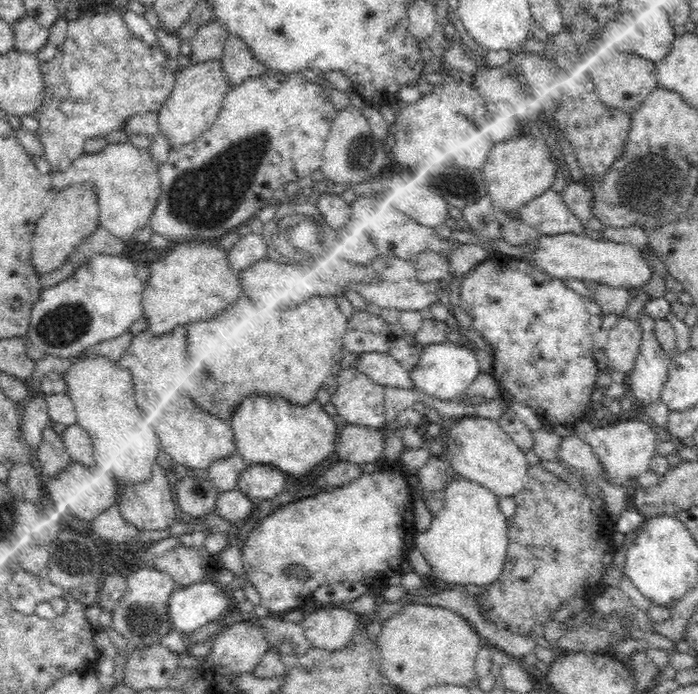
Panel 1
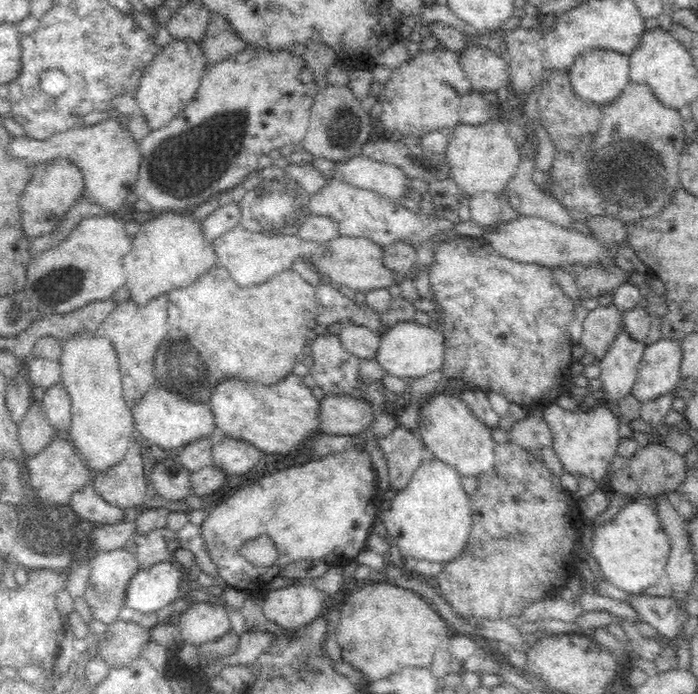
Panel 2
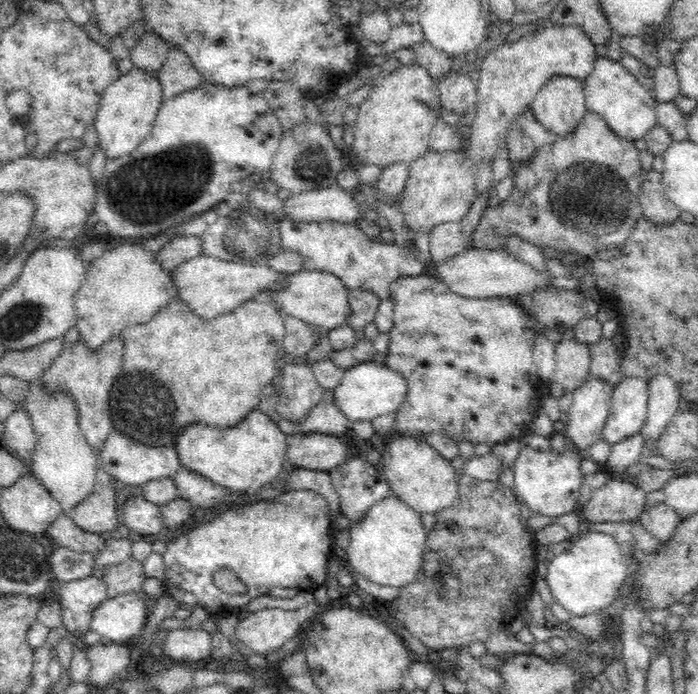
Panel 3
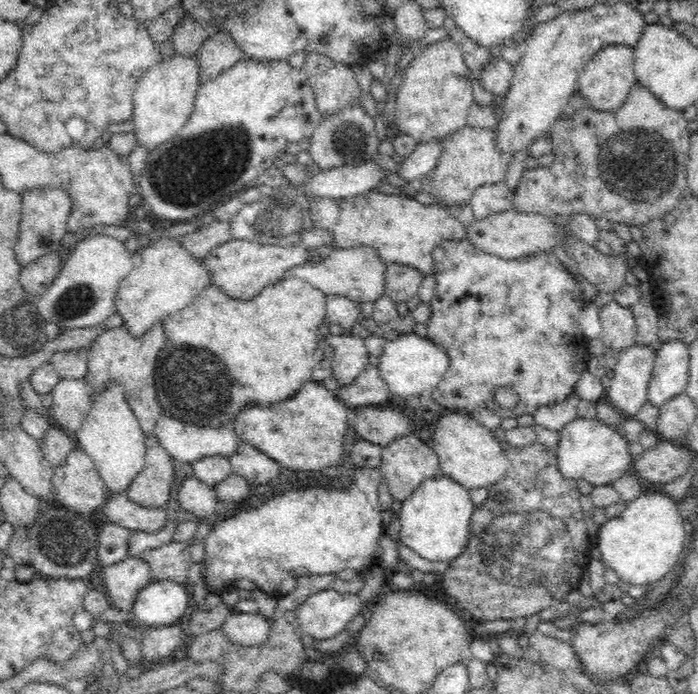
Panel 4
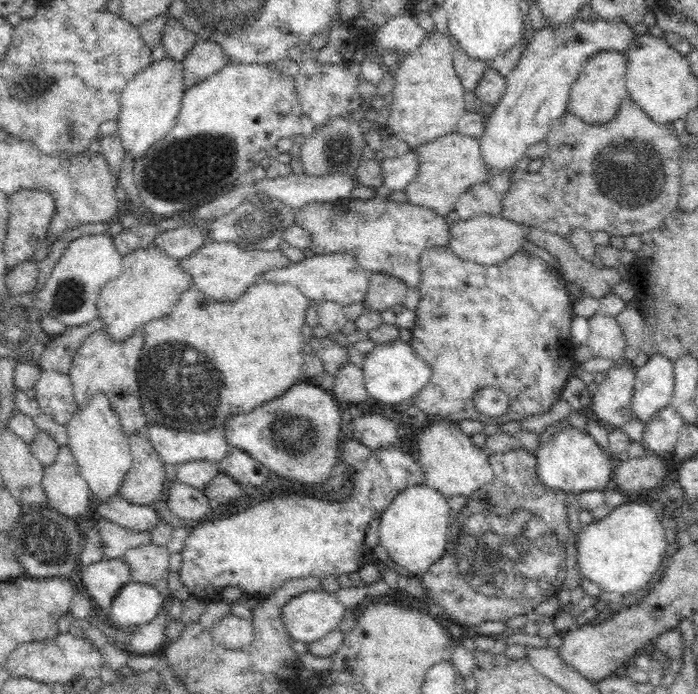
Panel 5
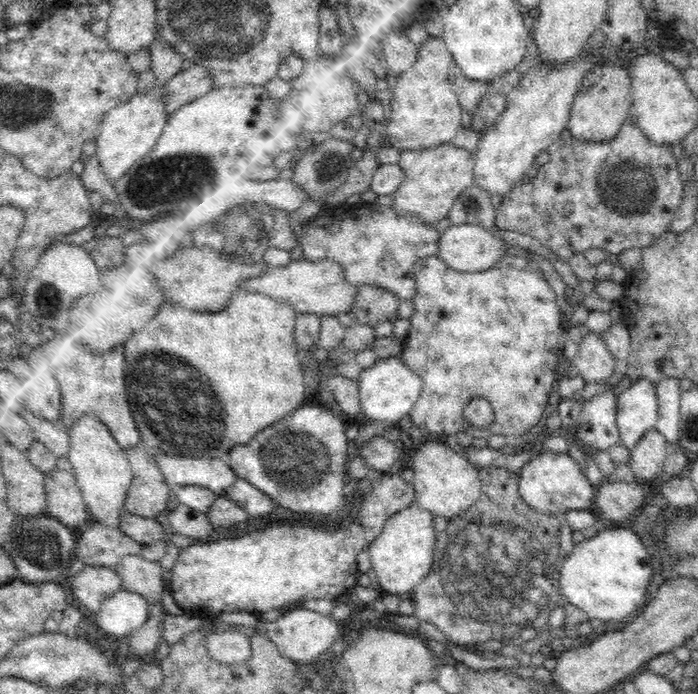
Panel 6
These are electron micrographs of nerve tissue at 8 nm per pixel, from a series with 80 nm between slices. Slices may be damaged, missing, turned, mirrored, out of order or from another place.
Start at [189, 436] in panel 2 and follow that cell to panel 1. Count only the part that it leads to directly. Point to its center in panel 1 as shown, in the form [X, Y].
[190, 436]

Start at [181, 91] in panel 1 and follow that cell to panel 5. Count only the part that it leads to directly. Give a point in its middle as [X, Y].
[150, 105]

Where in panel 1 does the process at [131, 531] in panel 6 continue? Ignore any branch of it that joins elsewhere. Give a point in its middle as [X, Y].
[110, 526]

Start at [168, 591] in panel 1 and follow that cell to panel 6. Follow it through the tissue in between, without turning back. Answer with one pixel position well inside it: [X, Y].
[92, 587]

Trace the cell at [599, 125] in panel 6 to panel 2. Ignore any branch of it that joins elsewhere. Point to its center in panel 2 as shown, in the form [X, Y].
[597, 77]

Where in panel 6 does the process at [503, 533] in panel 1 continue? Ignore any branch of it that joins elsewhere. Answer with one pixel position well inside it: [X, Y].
[403, 554]

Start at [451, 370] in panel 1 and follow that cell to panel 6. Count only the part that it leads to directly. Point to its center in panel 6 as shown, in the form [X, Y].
[388, 392]

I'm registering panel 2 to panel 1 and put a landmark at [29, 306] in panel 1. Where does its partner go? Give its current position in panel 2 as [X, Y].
[21, 261]

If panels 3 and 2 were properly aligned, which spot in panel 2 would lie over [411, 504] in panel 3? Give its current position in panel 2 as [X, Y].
[447, 473]

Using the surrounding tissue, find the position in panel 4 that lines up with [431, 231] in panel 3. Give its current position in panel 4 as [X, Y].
[477, 194]

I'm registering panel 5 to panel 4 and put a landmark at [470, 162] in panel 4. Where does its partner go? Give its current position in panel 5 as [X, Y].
[461, 165]

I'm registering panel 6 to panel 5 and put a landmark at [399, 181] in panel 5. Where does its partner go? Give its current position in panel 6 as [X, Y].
[395, 186]

